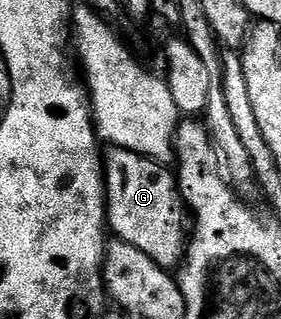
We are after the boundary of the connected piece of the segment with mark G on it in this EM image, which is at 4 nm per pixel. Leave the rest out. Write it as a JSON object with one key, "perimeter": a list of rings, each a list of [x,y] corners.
{"perimeter":[[[114,148],[106,151],[103,163],[110,233],[118,241],[133,244],[133,248],[141,248],[141,252],[145,252],[145,256],[149,256],[159,266],[175,268],[185,258],[185,203],[179,193],[176,175],[167,170],[170,169],[164,163],[149,160],[144,154]]]}

